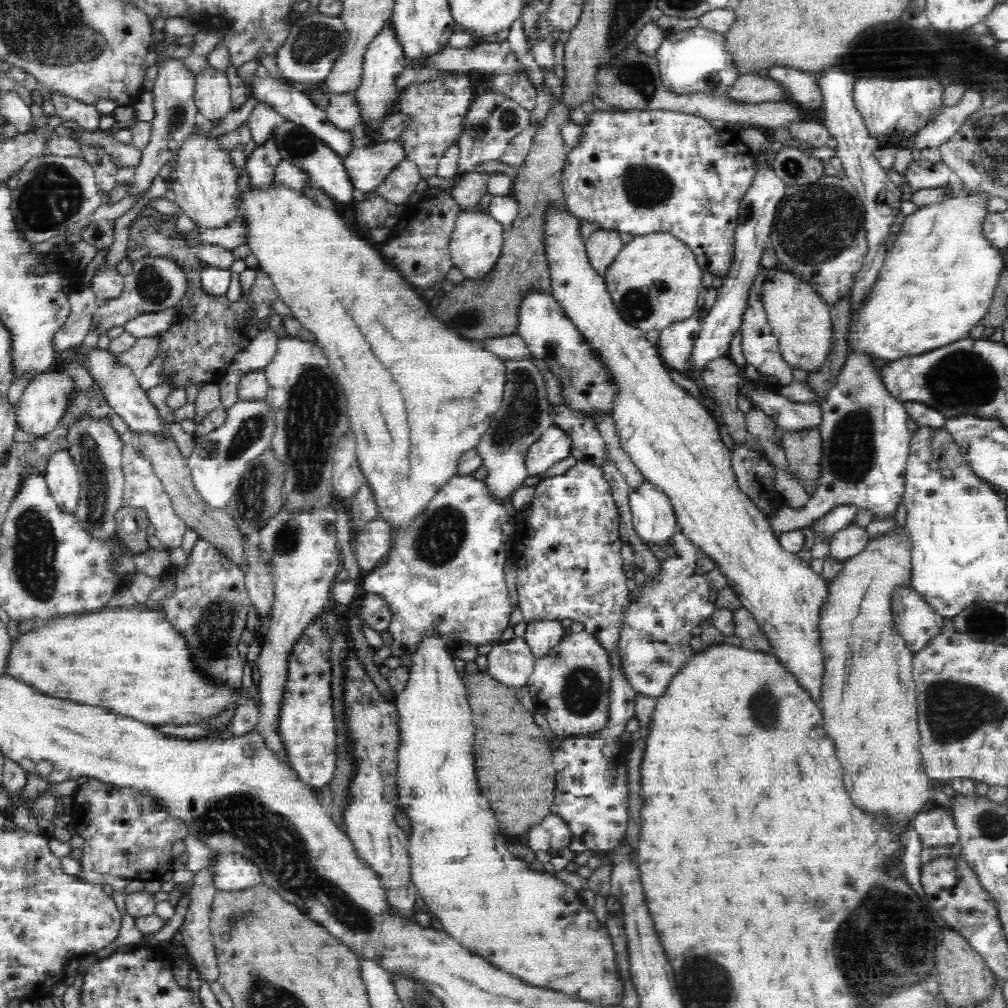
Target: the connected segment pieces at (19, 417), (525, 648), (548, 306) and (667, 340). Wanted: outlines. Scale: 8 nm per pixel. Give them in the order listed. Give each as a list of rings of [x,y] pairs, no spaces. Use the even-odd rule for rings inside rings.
[[[63,371],[43,372],[37,375],[24,390],[18,404],[14,406],[17,430],[30,434],[30,436],[36,436],[36,439],[50,434],[64,415],[67,402],[65,391],[68,391],[72,384],[71,377]]]
[[[515,636],[509,641],[492,645],[487,659],[488,673],[494,680],[507,687],[520,688],[527,685],[537,658],[526,637]]]
[[[530,288],[530,292],[520,300],[517,314],[517,333],[524,338],[528,348],[532,351],[533,359],[544,360],[553,372],[561,388],[564,397],[572,403],[572,407],[586,412],[588,417],[591,411],[609,412],[613,396],[613,386],[604,379],[604,371],[600,363],[590,353],[590,347],[582,343],[580,333],[570,323],[570,319],[564,314],[564,309],[553,297],[550,289]],[[564,370],[571,370],[571,379],[566,381]]]
[[[690,317],[671,322],[659,332],[657,347],[662,360],[669,368],[684,372],[684,362],[696,342],[700,329],[700,319]]]

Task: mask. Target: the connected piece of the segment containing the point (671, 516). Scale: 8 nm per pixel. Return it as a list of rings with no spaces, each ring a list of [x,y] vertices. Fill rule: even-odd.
[[[642,476],[640,484],[630,486],[629,507],[634,529],[642,541],[655,542],[656,544],[666,543],[677,530],[677,516],[673,504],[668,495],[657,487],[651,480]]]

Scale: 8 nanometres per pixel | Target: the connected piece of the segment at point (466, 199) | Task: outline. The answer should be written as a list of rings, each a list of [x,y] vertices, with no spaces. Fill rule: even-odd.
[[[474,171],[465,173],[450,193],[460,207],[459,215],[476,211],[480,198],[487,194],[486,175]]]

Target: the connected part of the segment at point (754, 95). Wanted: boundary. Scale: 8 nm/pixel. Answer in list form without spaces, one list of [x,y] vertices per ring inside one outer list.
[[[756,74],[740,75],[726,90],[725,95],[737,103],[756,104],[782,102],[785,99],[778,83],[771,78],[763,79]]]

